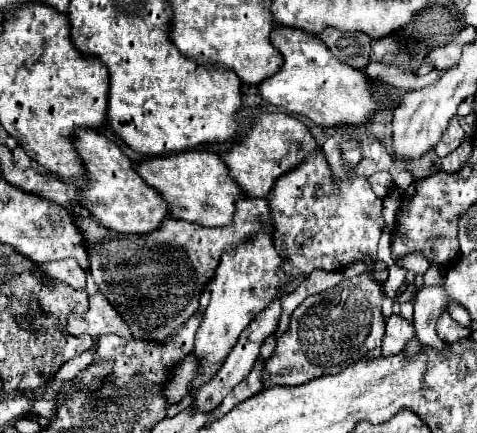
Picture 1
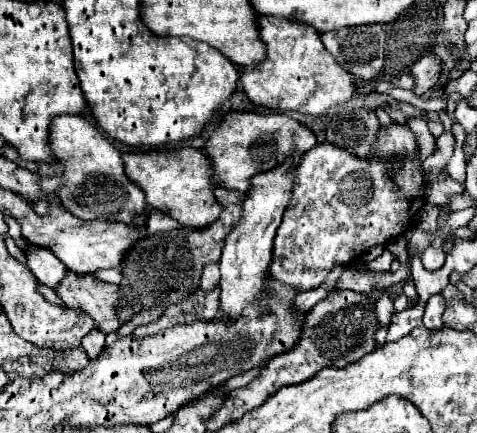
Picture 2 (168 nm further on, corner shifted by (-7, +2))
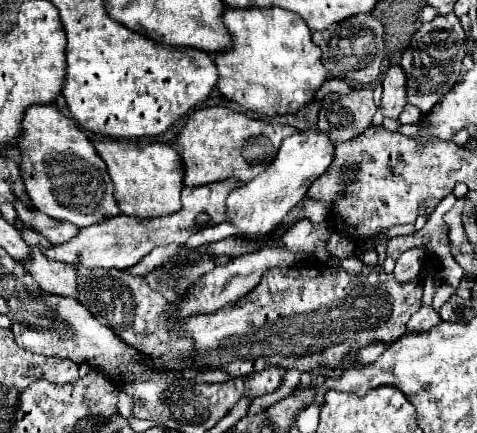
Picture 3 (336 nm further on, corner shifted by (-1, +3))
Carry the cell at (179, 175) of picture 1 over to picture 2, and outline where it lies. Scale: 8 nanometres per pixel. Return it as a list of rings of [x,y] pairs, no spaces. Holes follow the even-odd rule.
[[[194,147],[180,149],[152,149],[152,151],[134,151],[122,153],[124,173],[132,183],[136,183],[146,195],[146,207],[162,211],[172,219],[180,221],[186,227],[206,227],[220,217],[220,203],[214,199],[212,183],[212,163],[208,157]]]

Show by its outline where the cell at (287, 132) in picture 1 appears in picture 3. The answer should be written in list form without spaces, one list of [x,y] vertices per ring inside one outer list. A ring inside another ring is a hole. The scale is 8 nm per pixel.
[[[210,106],[196,110],[188,118],[176,142],[186,168],[184,184],[204,186],[216,180],[234,180],[242,186],[256,178],[262,170],[266,170],[266,166],[274,160],[280,142],[286,136],[298,132],[298,128],[256,120],[226,106]]]

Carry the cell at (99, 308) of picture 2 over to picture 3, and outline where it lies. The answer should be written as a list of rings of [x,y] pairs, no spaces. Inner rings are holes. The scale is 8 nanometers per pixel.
[[[38,248],[32,250],[32,262],[26,264],[26,270],[34,276],[38,286],[46,294],[60,294],[78,298],[78,270],[70,264],[48,260]]]

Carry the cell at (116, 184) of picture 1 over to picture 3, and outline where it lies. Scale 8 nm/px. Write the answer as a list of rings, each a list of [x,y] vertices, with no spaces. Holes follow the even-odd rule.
[[[30,106],[26,110],[18,146],[22,150],[20,176],[36,210],[50,218],[76,224],[78,228],[92,226],[104,218],[120,214],[118,202],[114,202],[114,184],[110,182],[106,164],[94,150],[88,136],[56,106]]]

